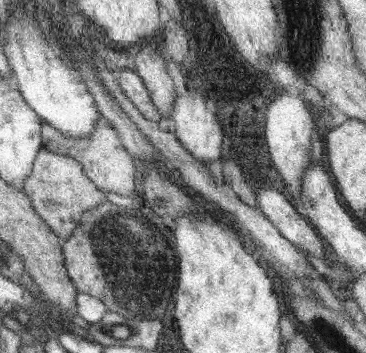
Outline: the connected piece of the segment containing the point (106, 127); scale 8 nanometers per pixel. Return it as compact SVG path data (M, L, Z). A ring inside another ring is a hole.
M102 116L102 120L98 122L98 130L90 138L70 138L64 132L56 130L52 124L46 124L46 122L44 122L44 128L42 128L42 136L44 136L46 150L50 150L54 154L60 152L64 156L70 156L70 158L76 158L78 162L82 162L82 166L86 166L86 174L90 176L90 180L104 194L116 192L120 196L136 196L138 168L134 164L134 156L126 148L122 134L112 126L112 122L108 118Z

